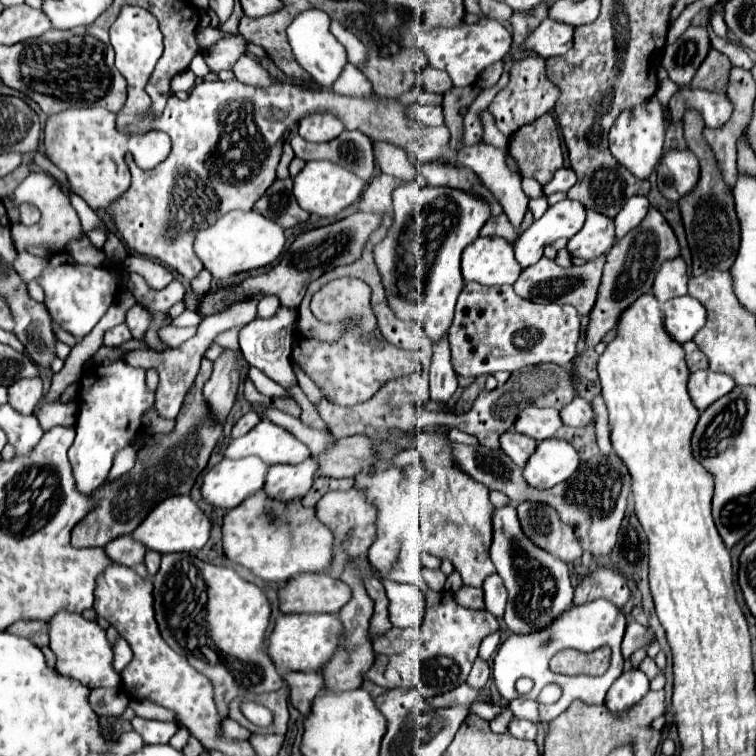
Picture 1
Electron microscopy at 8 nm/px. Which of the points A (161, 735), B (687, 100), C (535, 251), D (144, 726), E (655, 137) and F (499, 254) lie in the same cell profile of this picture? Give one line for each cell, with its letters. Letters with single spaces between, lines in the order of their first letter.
A D
B
C
E
F

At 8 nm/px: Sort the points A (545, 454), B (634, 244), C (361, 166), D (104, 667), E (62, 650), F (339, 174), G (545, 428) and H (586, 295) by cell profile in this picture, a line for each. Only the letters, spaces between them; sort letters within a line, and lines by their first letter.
A
B
C
D E
F
G
H

